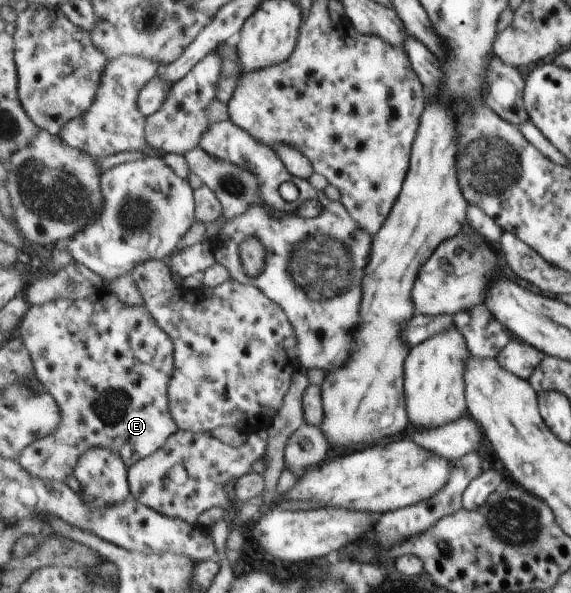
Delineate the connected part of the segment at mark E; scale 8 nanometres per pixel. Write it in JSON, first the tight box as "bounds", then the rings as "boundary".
{"bounds":[16,288,180,482],"boundary":[[[104,288],[84,299],[55,299],[55,301],[49,301],[45,305],[31,306],[25,318],[20,323],[20,326],[17,328],[16,333],[23,339],[26,343],[27,350],[30,351],[37,378],[43,383],[46,392],[51,393],[53,398],[58,402],[63,415],[62,427],[55,434],[37,440],[19,454],[21,467],[25,468],[25,471],[31,473],[33,477],[38,477],[39,479],[43,479],[43,481],[63,482],[69,475],[74,474],[76,466],[79,464],[79,457],[82,457],[83,453],[95,447],[103,447],[119,453],[123,457],[127,468],[131,468],[135,463],[150,457],[153,453],[162,449],[163,445],[166,445],[167,441],[180,429],[178,423],[171,416],[170,395],[168,394],[171,377],[174,377],[175,372],[174,342],[166,330],[155,321],[153,315],[145,306],[127,305],[116,294]]]}

